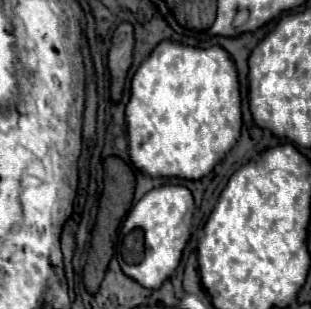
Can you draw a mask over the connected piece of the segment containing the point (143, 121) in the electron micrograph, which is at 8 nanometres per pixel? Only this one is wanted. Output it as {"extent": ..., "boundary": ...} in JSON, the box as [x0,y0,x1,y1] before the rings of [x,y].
{"extent":[125,41,241,179],"boundary":[[[171,41],[159,43],[141,63],[131,81],[131,99],[125,109],[129,127],[129,157],[149,177],[201,179],[227,155],[241,133],[241,97],[235,65],[225,49],[193,49]]]}

